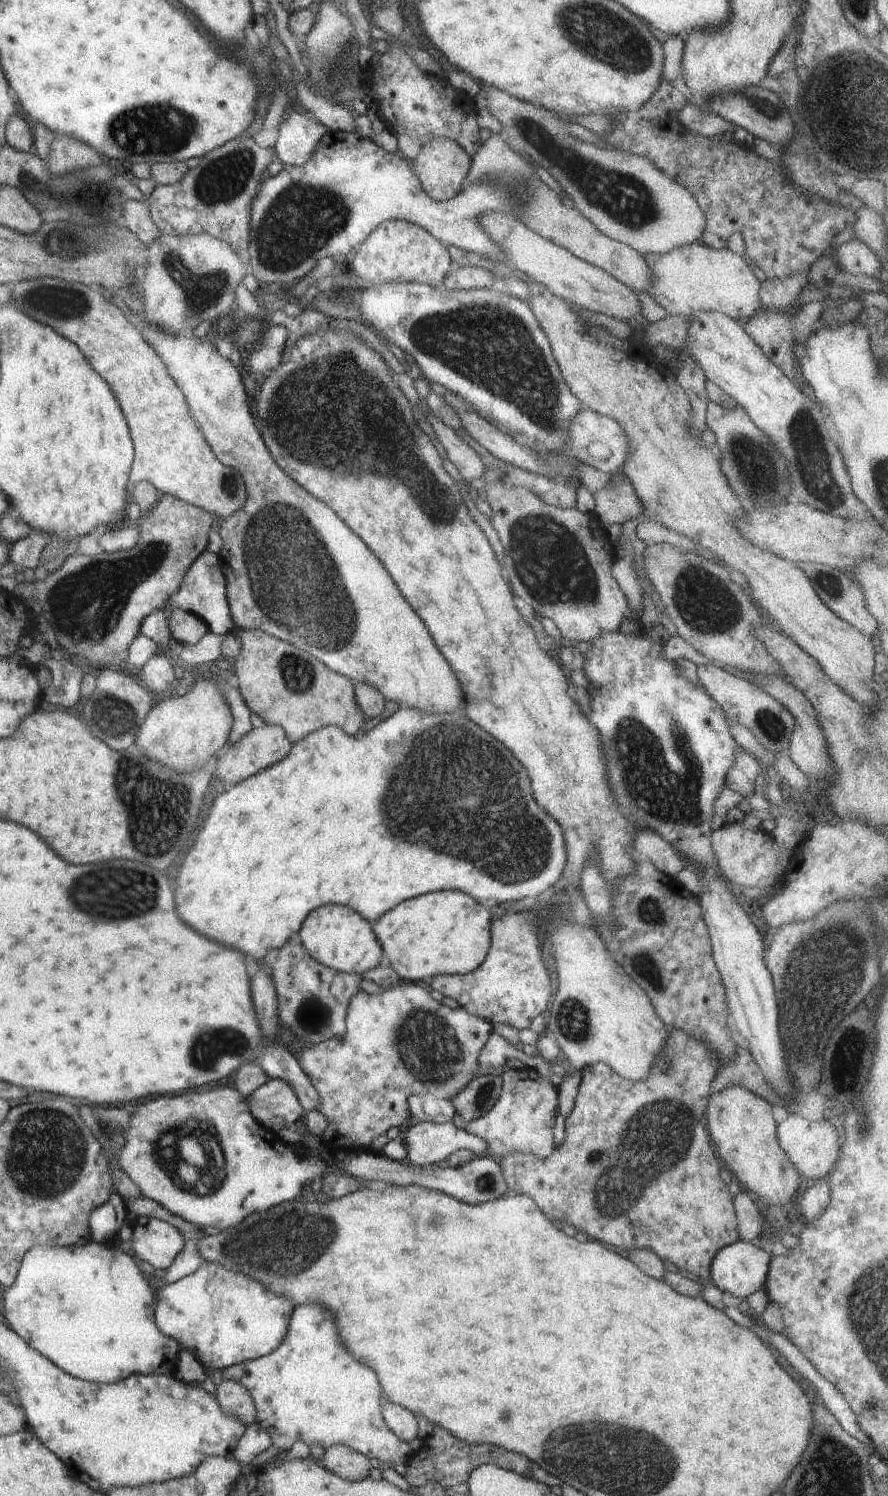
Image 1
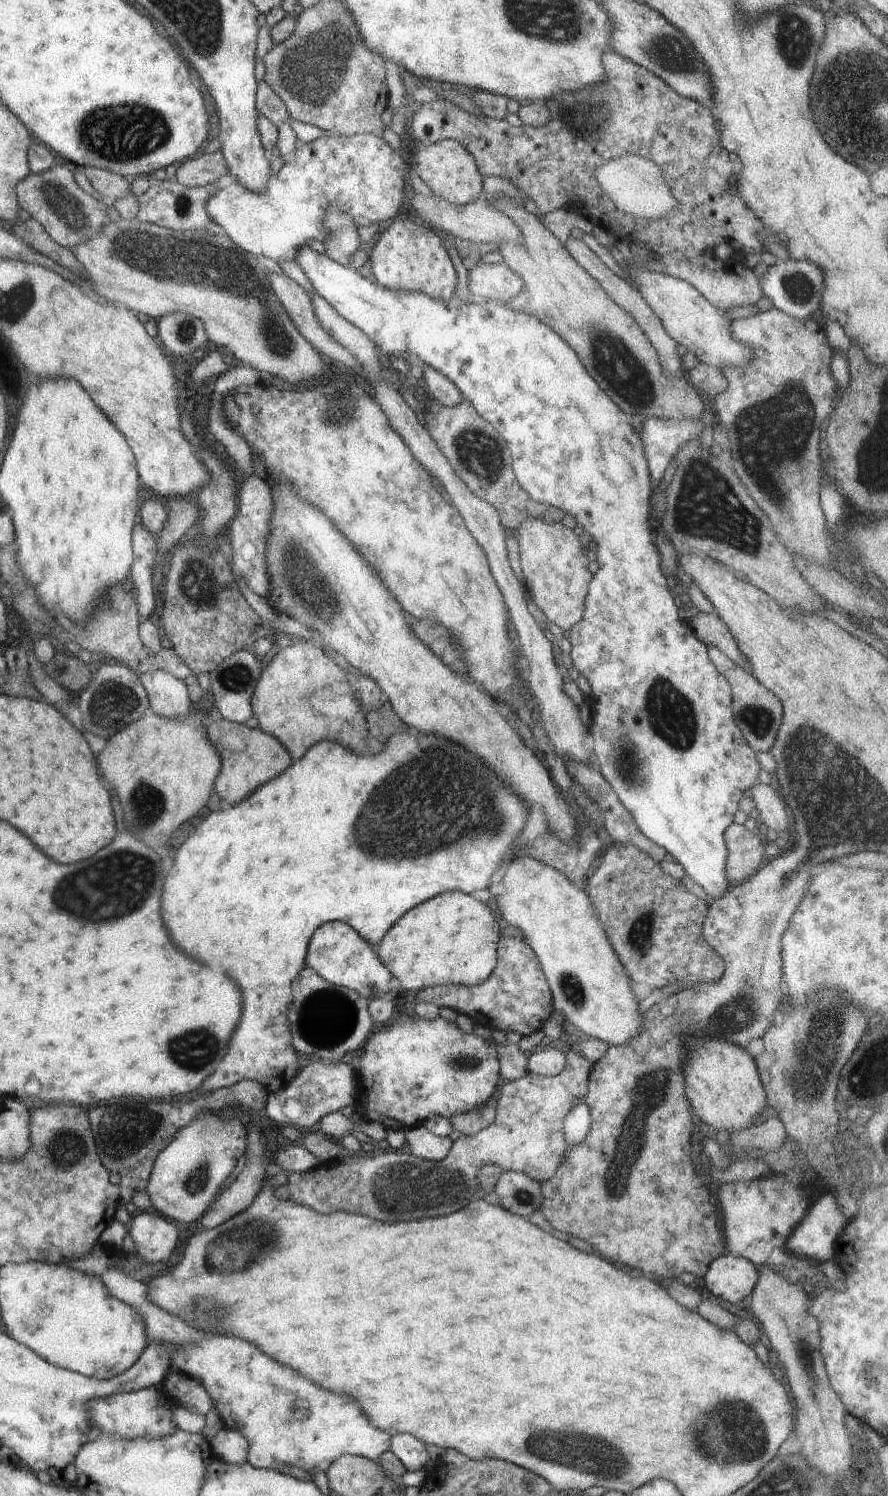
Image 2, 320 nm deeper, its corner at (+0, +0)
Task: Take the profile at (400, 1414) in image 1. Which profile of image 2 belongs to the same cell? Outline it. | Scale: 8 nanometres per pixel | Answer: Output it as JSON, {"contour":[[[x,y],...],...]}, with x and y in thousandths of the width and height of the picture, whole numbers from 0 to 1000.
{"contour":[[[461,958],[441,959],[438,969],[446,973],[458,984],[475,983],[484,977],[480,967]]]}

